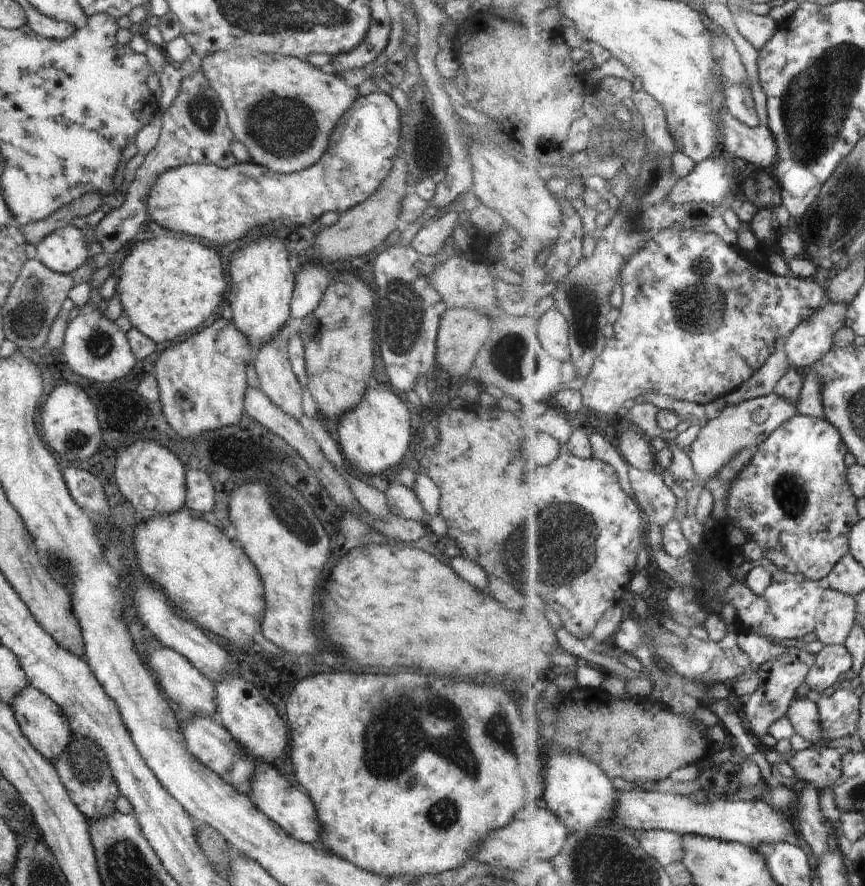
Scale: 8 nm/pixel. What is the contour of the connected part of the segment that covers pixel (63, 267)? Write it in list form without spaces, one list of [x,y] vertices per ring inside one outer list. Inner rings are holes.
[[[73,225],[54,232],[36,246],[36,259],[55,272],[74,273],[90,258],[86,233]]]

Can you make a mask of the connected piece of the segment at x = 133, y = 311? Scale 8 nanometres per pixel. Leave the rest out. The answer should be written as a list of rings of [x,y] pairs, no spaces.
[[[177,237],[136,241],[118,274],[123,313],[135,330],[156,344],[202,326],[223,302],[222,295],[228,288],[220,256],[212,248]]]

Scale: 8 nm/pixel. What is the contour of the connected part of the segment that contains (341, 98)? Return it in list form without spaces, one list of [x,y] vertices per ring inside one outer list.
[[[232,48],[210,53],[202,59],[200,70],[217,93],[227,115],[227,124],[233,133],[233,139],[246,148],[251,162],[284,175],[301,172],[318,163],[330,145],[332,130],[335,130],[339,119],[344,117],[358,98],[356,88],[348,86],[342,76],[326,74],[292,56]]]

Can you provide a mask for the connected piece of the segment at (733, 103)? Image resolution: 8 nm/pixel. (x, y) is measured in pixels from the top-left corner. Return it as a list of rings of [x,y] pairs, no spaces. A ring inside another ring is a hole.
[[[726,80],[725,93],[728,96],[728,107],[733,116],[743,121],[748,127],[760,127],[760,114],[756,108],[756,100],[748,87],[740,87]]]

